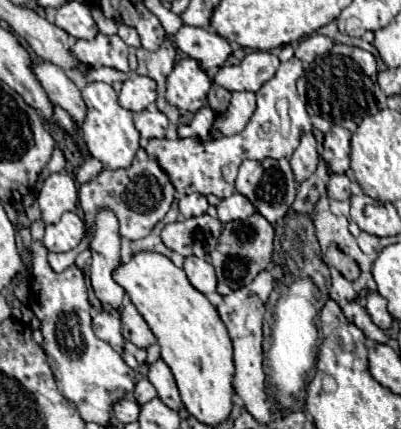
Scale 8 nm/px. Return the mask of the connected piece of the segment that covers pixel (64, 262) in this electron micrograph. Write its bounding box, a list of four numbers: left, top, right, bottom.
[49,251,75,273]

